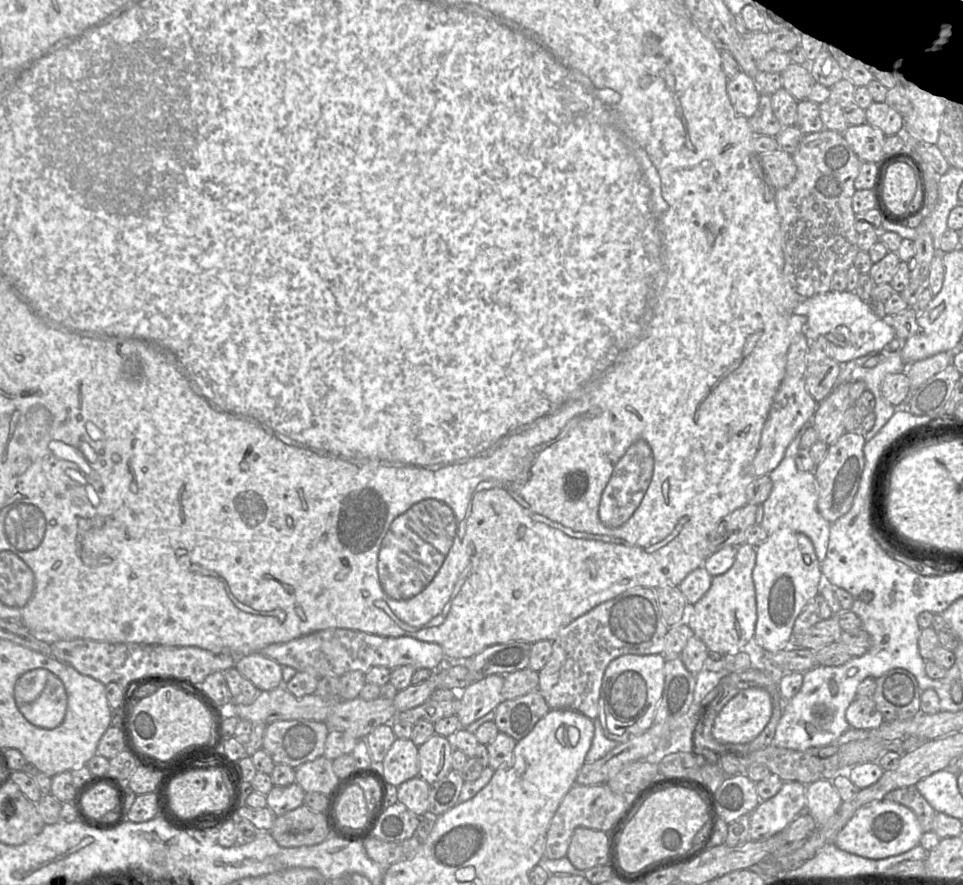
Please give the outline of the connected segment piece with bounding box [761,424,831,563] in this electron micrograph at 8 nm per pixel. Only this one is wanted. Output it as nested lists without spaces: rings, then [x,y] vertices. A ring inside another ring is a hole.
[[[806,424],[792,440],[787,447],[785,455],[779,465],[769,473],[769,476],[773,482],[773,488],[769,497],[762,504],[763,513],[761,516],[761,524],[767,531],[768,535],[777,532],[780,529],[790,529],[794,532],[802,533],[806,535],[812,542],[817,559],[822,563],[827,554],[828,543],[830,538],[830,526],[831,523],[826,521],[819,513],[817,508],[818,501],[818,482],[815,478],[814,472],[799,471],[796,466],[796,455],[800,448],[801,438],[808,426],[812,424]]]

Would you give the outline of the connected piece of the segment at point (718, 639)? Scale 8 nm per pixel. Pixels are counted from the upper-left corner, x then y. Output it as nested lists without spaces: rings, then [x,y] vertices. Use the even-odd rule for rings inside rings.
[[[743,543],[738,547],[735,562],[724,574],[713,577],[707,593],[694,604],[694,610],[685,622],[707,646],[709,651],[736,655],[753,640],[757,621],[757,607],[753,569],[756,565],[757,547]]]

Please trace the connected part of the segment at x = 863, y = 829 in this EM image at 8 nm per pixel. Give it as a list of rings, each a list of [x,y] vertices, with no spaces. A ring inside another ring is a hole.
[[[883,799],[871,801],[860,807],[837,833],[834,843],[848,853],[878,860],[909,851],[920,843],[922,835],[921,824],[912,810]]]

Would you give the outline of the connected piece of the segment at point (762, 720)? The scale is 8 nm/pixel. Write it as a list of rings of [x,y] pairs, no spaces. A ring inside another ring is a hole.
[[[742,689],[715,718],[712,736],[720,743],[749,743],[764,730],[771,715],[772,702],[766,689]]]

